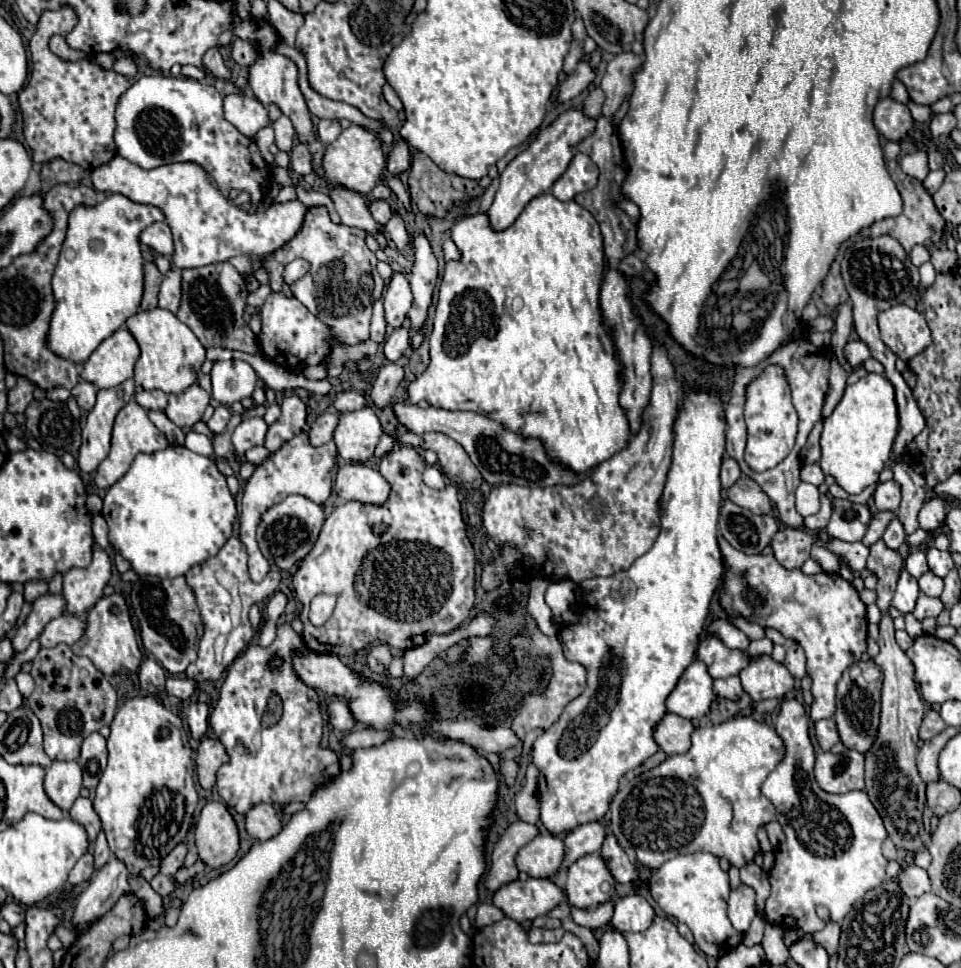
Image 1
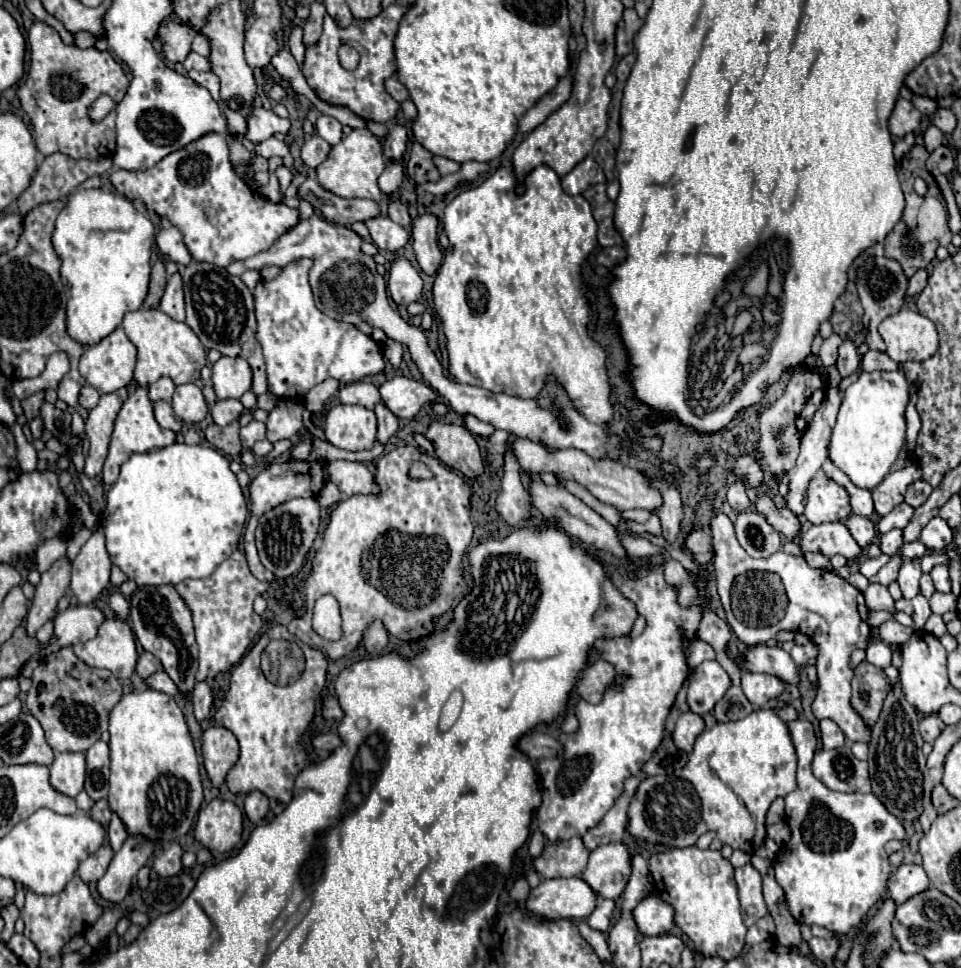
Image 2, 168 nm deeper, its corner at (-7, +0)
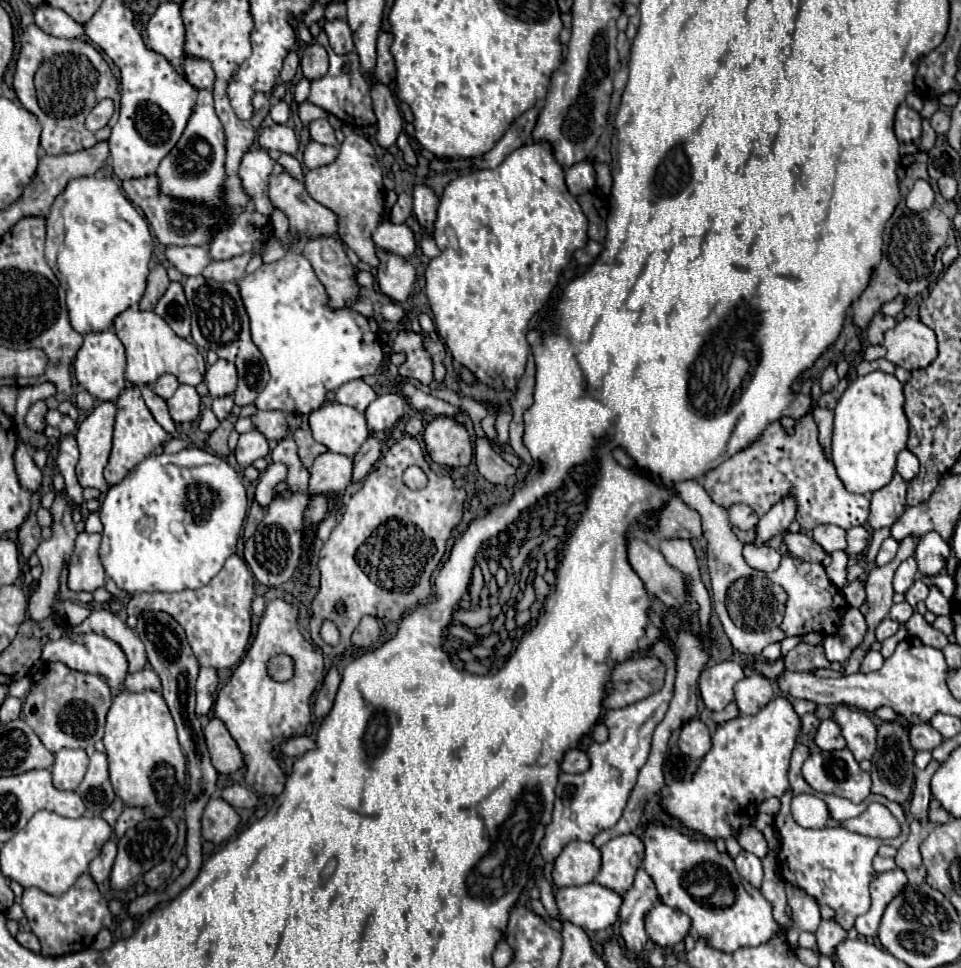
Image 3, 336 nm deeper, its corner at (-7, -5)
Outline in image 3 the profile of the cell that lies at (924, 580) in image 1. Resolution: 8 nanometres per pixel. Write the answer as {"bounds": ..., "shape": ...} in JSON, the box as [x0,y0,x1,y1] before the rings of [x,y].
{"bounds":[904,576,928,606],"shape":[[[916,576],[914,584],[912,584],[912,586],[906,590],[904,598],[906,598],[906,602],[908,602],[908,604],[916,606],[920,600],[926,600],[926,596],[928,596],[928,586],[924,584],[922,576]]]}

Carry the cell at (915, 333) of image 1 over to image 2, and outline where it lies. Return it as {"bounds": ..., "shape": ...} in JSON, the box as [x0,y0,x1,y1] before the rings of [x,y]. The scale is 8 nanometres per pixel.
{"bounds":[880,309,938,363],"shape":[[[900,309],[880,323],[886,353],[896,363],[926,361],[938,351],[936,325],[918,311]]]}

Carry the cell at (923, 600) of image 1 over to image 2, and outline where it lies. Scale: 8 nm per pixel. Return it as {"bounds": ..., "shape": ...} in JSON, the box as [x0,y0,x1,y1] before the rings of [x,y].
{"bounds":[896,595,932,631],"shape":[[[916,595],[910,601],[900,599],[900,601],[896,601],[896,609],[908,613],[914,619],[914,631],[922,631],[926,621],[928,621],[928,617],[932,615],[930,603],[928,603],[928,599],[924,595]]]}

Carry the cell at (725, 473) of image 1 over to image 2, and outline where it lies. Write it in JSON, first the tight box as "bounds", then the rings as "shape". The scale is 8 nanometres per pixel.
{"bounds":[728,479,750,511],"shape":[[[742,479],[734,481],[730,487],[728,487],[728,503],[732,505],[734,511],[746,511],[750,507],[750,499],[746,495],[746,483]]]}

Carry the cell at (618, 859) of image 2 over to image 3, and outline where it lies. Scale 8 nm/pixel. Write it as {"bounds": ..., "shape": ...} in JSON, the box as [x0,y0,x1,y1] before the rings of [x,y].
{"bounds":[596,834,644,894],"shape":[[[624,834],[604,844],[600,852],[602,868],[596,876],[596,882],[618,894],[624,894],[632,886],[636,870],[642,866],[644,842],[636,834]]]}

